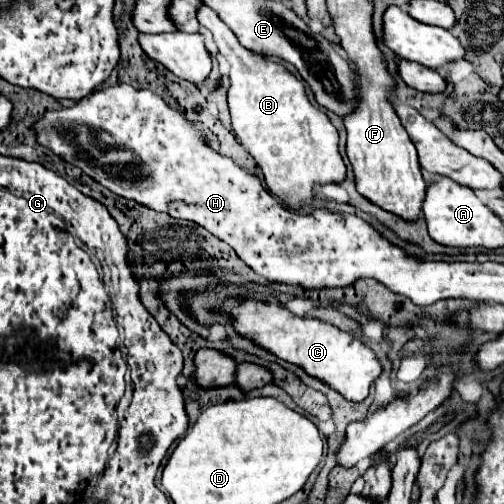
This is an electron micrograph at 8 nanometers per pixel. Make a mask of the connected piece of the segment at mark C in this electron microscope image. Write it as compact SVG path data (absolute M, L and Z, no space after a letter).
M228 299L224 311L230 313L236 331L248 339L254 339L260 347L272 351L284 361L300 365L308 375L314 375L342 393L348 401L362 401L368 397L372 381L380 375L380 363L358 337L344 333L330 323L318 319L296 317L280 305L270 305L262 301L240 301Z

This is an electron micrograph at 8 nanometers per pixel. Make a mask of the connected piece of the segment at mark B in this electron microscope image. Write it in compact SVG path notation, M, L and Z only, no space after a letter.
M208 5L200 7L198 21L210 29L218 51L230 61L228 109L232 127L240 145L262 169L268 189L290 209L298 211L306 201L314 199L316 185L342 183L346 165L338 151L338 131L328 115L308 99L304 81L294 77L284 65L242 47Z

